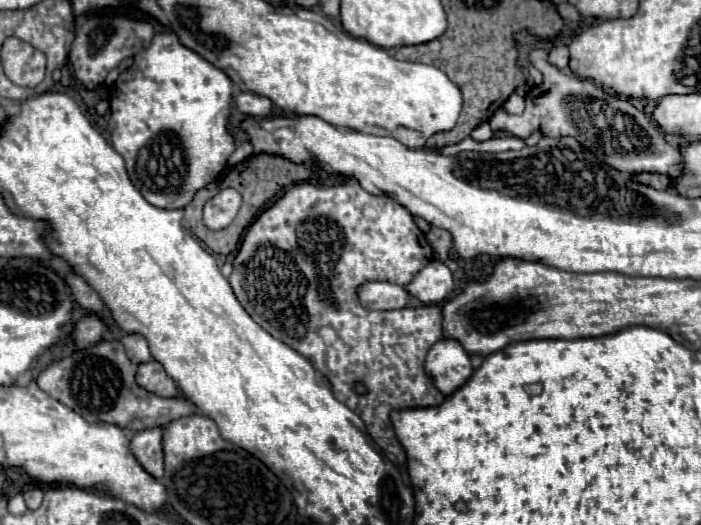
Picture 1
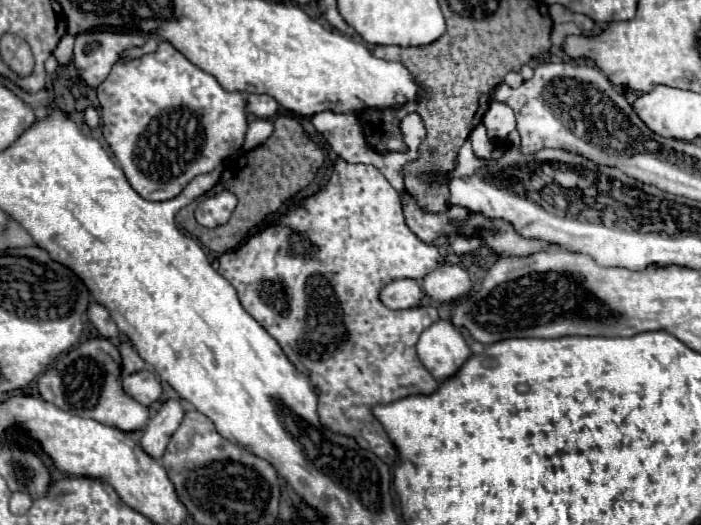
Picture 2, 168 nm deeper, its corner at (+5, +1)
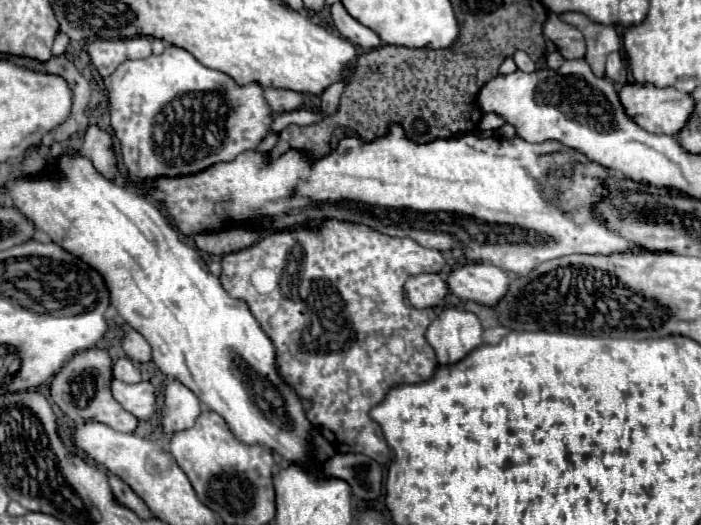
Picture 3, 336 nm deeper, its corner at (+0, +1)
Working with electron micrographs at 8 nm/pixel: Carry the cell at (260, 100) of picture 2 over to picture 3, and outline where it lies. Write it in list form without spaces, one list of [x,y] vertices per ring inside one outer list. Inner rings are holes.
[[[264,89],[264,99],[270,105],[274,113],[288,113],[294,111],[302,105],[304,97],[294,93],[294,91],[284,91],[284,89]]]

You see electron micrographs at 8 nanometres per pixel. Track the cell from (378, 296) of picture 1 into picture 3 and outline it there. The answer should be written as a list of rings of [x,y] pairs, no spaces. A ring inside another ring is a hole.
[[[416,275],[416,277],[408,277],[406,285],[404,285],[404,291],[406,291],[406,297],[408,297],[408,303],[412,307],[434,307],[438,305],[444,295],[448,293],[446,289],[446,281],[442,279],[442,275]]]

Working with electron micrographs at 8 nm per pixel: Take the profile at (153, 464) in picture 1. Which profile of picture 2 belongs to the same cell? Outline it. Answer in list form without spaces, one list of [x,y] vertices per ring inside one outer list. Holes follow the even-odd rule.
[[[167,399],[161,405],[161,409],[145,425],[145,431],[141,437],[141,447],[145,449],[145,453],[159,459],[163,455],[171,435],[181,425],[183,417],[185,417],[185,409],[181,405],[181,399]]]

